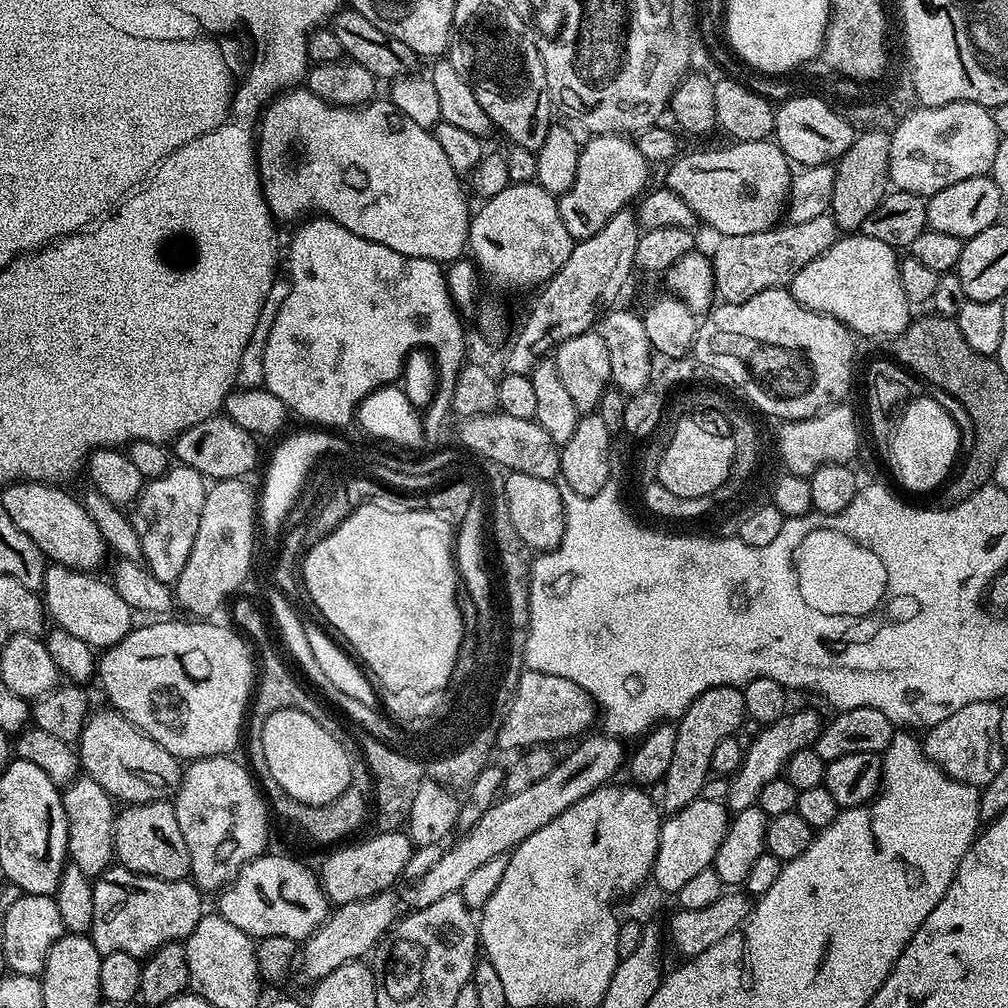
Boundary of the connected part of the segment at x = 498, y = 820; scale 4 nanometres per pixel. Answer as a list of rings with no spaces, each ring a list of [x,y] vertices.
[[[588,734],[579,741],[580,744],[565,760],[561,759],[542,782],[534,786],[529,786],[527,790],[522,790],[513,796],[505,795],[497,799],[496,805],[466,833],[463,833],[457,844],[449,843],[445,847],[442,858],[426,870],[426,874],[415,877],[408,888],[408,900],[412,903],[413,909],[430,906],[430,902],[438,902],[446,894],[454,894],[460,891],[462,882],[473,870],[478,870],[478,866],[483,866],[485,862],[490,862],[490,858],[498,858],[498,854],[503,852],[511,853],[513,848],[517,848],[534,830],[542,830],[546,822],[554,822],[558,814],[570,810],[574,802],[586,798],[594,790],[604,787],[613,779],[616,771],[623,769],[626,764],[626,752],[624,756],[625,741],[620,738],[613,738],[607,734],[592,736]]]

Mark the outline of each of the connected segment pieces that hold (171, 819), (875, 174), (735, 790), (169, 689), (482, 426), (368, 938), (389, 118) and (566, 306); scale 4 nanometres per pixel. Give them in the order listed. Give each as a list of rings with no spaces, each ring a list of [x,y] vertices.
[[[168,800],[121,807],[114,822],[114,846],[116,847],[114,856],[119,867],[128,868],[143,876],[153,876],[163,880],[182,880],[192,871],[190,850],[178,826],[176,805]]]
[[[871,127],[860,133],[853,135],[850,150],[846,150],[846,154],[842,154],[834,164],[836,173],[834,174],[834,194],[832,195],[830,215],[837,229],[844,234],[859,233],[863,229],[866,218],[874,210],[874,206],[878,206],[878,202],[882,202],[882,198],[887,196],[890,191],[888,167],[890,166],[891,135]]]
[[[804,708],[801,712],[789,711],[778,722],[763,725],[757,731],[760,733],[749,742],[748,749],[744,752],[744,761],[741,762],[740,769],[737,770],[736,777],[728,788],[727,807],[733,813],[753,807],[758,794],[762,794],[762,786],[766,786],[766,782],[770,782],[775,776],[781,775],[786,762],[794,758],[798,750],[815,745],[821,727],[822,719],[820,720],[819,714],[812,708]]]
[[[160,618],[157,624],[144,624],[133,627],[132,631],[122,638],[113,648],[103,649],[98,660],[98,681],[104,687],[104,692],[108,695],[107,703],[115,708],[117,712],[123,714],[126,719],[138,730],[142,730],[158,746],[162,746],[171,756],[175,756],[184,762],[201,760],[204,756],[227,756],[235,753],[236,743],[241,743],[242,729],[246,724],[246,713],[250,708],[250,697],[254,692],[254,676],[252,680],[252,656],[248,653],[248,648],[244,645],[244,640],[239,636],[235,627],[223,628],[220,624],[208,624],[212,622],[193,622],[188,620],[168,620],[172,618]]]
[[[495,410],[488,415],[482,416],[466,416],[459,421],[460,424],[460,440],[472,452],[477,452],[480,456],[485,456],[488,460],[493,460],[496,464],[501,464],[504,470],[508,472],[521,472],[522,474],[531,474],[534,478],[546,478],[547,480],[555,481],[560,476],[560,450],[561,445],[554,442],[554,438],[550,438],[550,434],[546,434],[546,430],[542,430],[542,426],[537,424],[535,420],[527,420],[526,418],[510,418],[505,412]]]
[[[392,890],[379,892],[378,895],[365,900],[352,900],[349,904],[333,907],[321,928],[303,941],[302,951],[298,956],[298,968],[304,971],[305,978],[309,982],[321,980],[338,970],[338,966],[364,958],[379,942],[380,935],[382,940],[401,915],[400,900],[394,893]]]
[[[300,86],[279,93],[265,103],[258,116],[254,143],[260,189],[277,221],[299,221],[319,214],[370,242],[398,250],[398,254],[437,262],[461,259],[463,252],[460,251],[463,248],[465,251],[468,244],[470,223],[468,200],[460,185],[461,173],[450,166],[435,135],[406,118],[391,100],[377,98],[367,104],[345,106],[323,100],[307,87]]]
[[[627,207],[614,214],[614,218],[598,233],[573,245],[558,274],[550,277],[547,284],[539,289],[540,297],[533,302],[504,360],[508,372],[523,376],[531,374],[536,363],[545,359],[563,341],[587,332],[595,325],[606,306],[604,304],[616,302],[614,300],[634,272],[634,253],[641,231],[635,211]]]

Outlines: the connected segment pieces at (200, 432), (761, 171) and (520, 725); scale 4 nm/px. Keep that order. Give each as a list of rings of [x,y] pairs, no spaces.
[[[223,414],[211,416],[199,424],[188,427],[172,442],[173,457],[181,464],[198,470],[211,481],[247,477],[258,462],[257,439]]]
[[[771,139],[737,140],[729,145],[729,148],[712,148],[709,152],[692,152],[689,156],[677,155],[667,165],[667,188],[678,194],[678,198],[682,198],[690,210],[694,210],[701,225],[709,224],[720,236],[754,234],[777,227],[788,202],[788,191],[794,175],[793,165]]]
[[[524,670],[506,705],[495,743],[500,748],[515,750],[552,746],[555,740],[568,740],[571,736],[583,737],[595,720],[597,723],[598,705],[590,693],[582,690],[582,686],[570,682],[570,678],[558,678],[558,674]]]

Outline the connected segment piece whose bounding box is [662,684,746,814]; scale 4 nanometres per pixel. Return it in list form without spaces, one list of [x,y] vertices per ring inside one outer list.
[[[727,684],[726,686],[714,686],[713,688],[706,689],[705,692],[703,692],[703,694],[684,711],[684,715],[680,717],[678,723],[675,725],[676,741],[674,742],[674,759],[670,761],[670,770],[666,770],[666,774],[664,775],[664,779],[662,781],[662,789],[664,788],[664,804],[662,800],[662,808],[665,813],[674,813],[679,808],[685,808],[685,806],[687,806],[690,802],[694,802],[698,799],[701,793],[703,793],[700,791],[703,790],[704,783],[706,783],[708,780],[708,771],[710,771],[712,768],[712,759],[714,759],[716,756],[716,747],[718,747],[719,744],[727,738],[727,736],[734,735],[735,732],[739,730],[740,723],[745,723],[745,720],[746,713],[744,710],[744,693],[739,687],[731,684]]]

